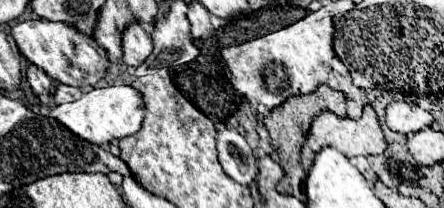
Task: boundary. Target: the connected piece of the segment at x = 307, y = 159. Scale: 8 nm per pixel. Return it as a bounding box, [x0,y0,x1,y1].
[301,108,387,170]

